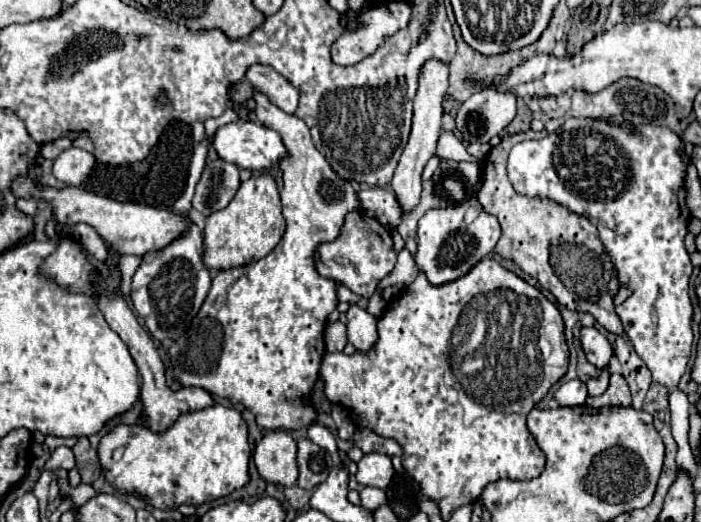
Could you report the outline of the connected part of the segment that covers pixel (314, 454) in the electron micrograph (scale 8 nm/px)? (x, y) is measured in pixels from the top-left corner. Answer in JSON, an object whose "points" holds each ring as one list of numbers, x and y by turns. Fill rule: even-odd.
{"points":[[309,438,299,440,297,462,299,462,297,486,307,488,307,490,313,490,321,482,325,482,333,468,331,454,325,454,325,450,313,444]]}

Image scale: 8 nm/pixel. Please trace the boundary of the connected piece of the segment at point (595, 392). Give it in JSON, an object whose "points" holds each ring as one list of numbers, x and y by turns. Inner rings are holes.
{"points":[[601,370,601,376,599,378,593,378,587,382,587,390,589,390,589,396,599,396,607,390,607,384,609,384,609,372,607,370]]}

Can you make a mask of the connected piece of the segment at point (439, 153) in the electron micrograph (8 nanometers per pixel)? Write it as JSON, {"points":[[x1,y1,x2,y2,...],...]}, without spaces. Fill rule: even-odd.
{"points":[[451,132,441,134,441,138,437,142,435,156,441,158,441,160,454,160,456,162,471,161,475,162,479,167,482,166,482,161,477,160,473,156,469,156,467,150,465,150,465,146]]}

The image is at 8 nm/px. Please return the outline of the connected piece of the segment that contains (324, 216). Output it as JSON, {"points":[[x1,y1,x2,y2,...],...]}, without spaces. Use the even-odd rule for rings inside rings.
{"points":[[253,90,253,100,257,104,257,120,279,132,287,148,287,156,279,160,279,170,283,174,281,204,283,216,287,220,287,230,275,250,259,262,217,272,203,308,199,310,199,316,195,316,191,328,187,330,187,338,175,340,169,348,169,356,175,376,183,386,199,386,211,394,243,404,255,414,257,426,263,430,299,430,315,418,315,410,301,398,309,398,313,390,319,374,319,364,325,354,325,322,339,304,339,284,333,278,323,278,317,274,313,254,319,244,337,240,345,224,345,216,359,210,361,200,353,186,343,180,313,146,311,132,301,118,285,114,283,110,273,106,269,98,259,90]]}

